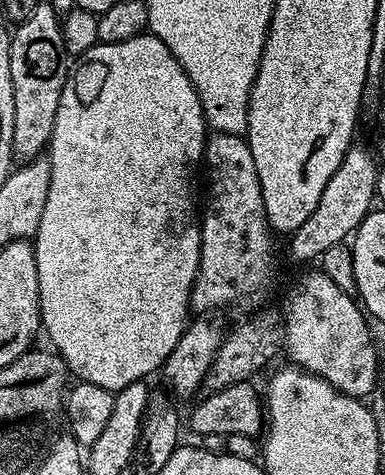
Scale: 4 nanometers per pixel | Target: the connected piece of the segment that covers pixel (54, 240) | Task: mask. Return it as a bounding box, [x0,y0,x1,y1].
[35,35,207,391]

